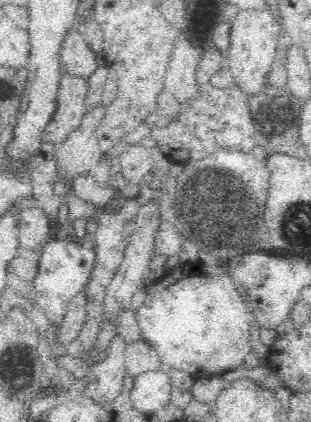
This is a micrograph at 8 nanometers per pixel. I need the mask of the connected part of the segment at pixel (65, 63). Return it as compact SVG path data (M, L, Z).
M76 26L70 27L59 44L59 59L62 68L71 74L80 73L79 76L88 75L94 71L96 55L86 47L86 41Z

